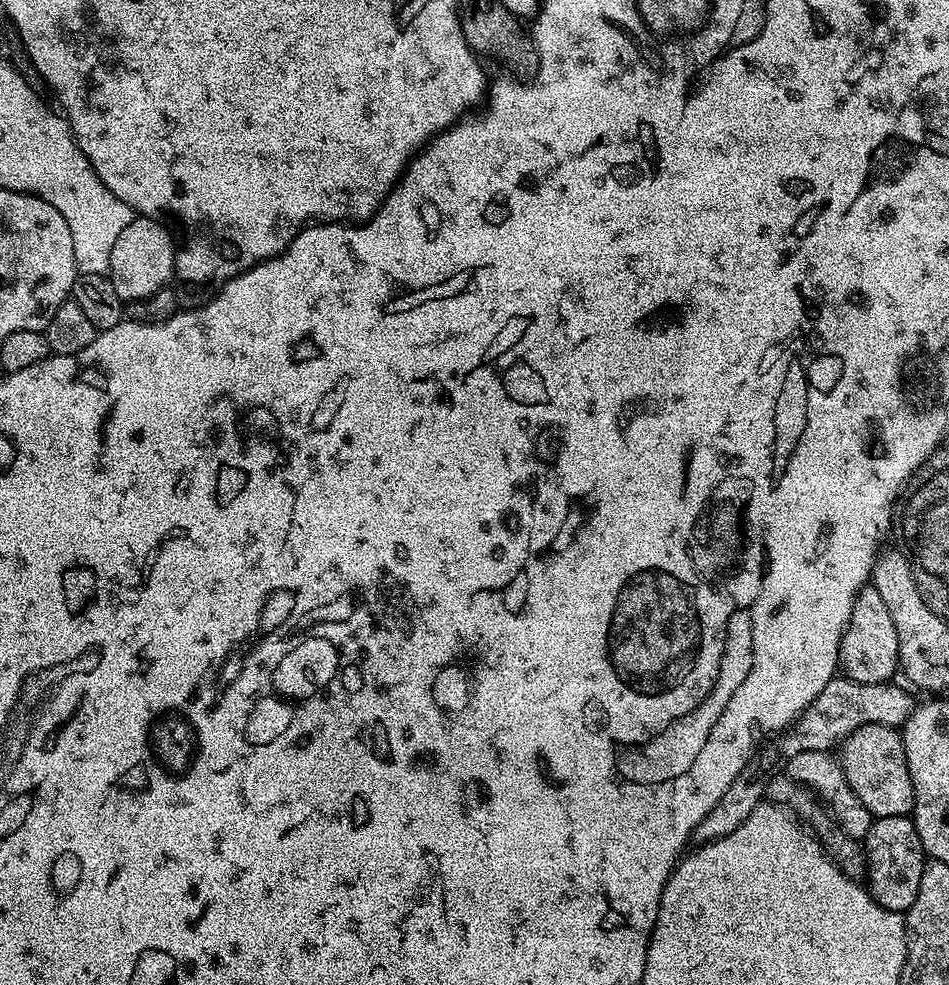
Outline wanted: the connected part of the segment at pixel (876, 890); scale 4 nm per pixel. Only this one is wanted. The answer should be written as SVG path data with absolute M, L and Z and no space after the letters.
M911 815L875 817L870 830L864 835L862 843L868 863L866 887L874 898L874 902L878 902L878 906L882 906L891 912L907 914L910 906L914 906L914 898L918 898L918 885L922 882L922 870L926 863L926 853L918 838L916 823L913 822Z

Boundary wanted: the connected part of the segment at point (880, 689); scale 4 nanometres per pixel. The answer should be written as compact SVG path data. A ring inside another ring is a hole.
M833 678L818 698L812 704L818 704L818 699L824 696L824 716L828 710L828 740L830 750L835 749L854 730L867 724L881 724L899 729L910 718L914 707L914 699L907 692L907 687L899 688L896 682L886 684L863 684L847 678Z

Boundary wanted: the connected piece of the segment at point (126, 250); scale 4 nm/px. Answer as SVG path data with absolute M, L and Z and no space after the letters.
M137 215L131 222L130 226L126 226L126 230L122 230L122 235L118 237L118 242L114 242L114 250L110 254L110 273L114 282L114 290L118 290L118 298L125 302L135 302L137 300L145 300L156 293L159 288L167 288L174 280L176 270L176 249L177 241L172 241L172 236L163 228L159 219L151 216Z

